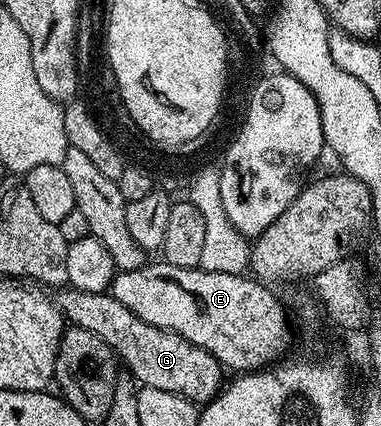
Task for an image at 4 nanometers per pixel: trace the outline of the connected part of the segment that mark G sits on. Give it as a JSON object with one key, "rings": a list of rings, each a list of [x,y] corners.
{"rings":[[[62,286],[56,289],[55,303],[62,316],[72,327],[91,330],[91,334],[99,334],[99,338],[103,338],[103,342],[107,342],[107,346],[111,346],[117,353],[124,369],[137,379],[141,388],[154,387],[155,390],[170,391],[171,394],[181,395],[194,402],[214,400],[218,392],[221,391],[223,366],[210,352],[187,342],[187,338],[183,338],[171,330],[153,326],[151,322],[143,322],[143,318],[139,318],[139,314],[131,314],[131,310],[127,310],[127,306],[123,306],[123,302],[116,300],[112,294],[88,292],[87,290]]]}

